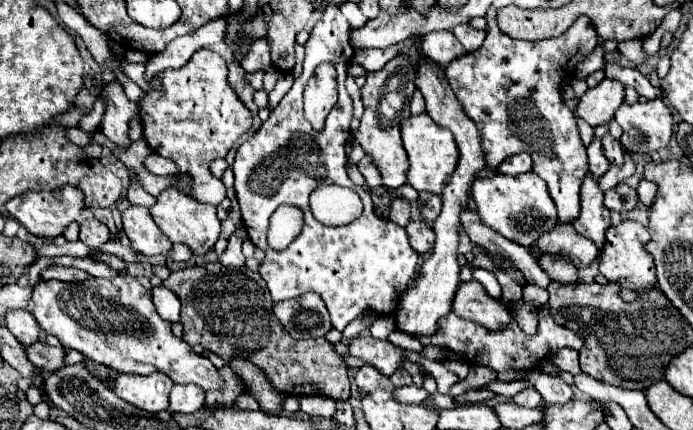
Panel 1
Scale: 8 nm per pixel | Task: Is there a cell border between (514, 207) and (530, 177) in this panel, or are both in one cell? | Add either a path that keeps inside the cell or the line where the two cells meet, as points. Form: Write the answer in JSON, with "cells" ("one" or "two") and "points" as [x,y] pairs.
{"cells":"one","points":[[515,195]]}

